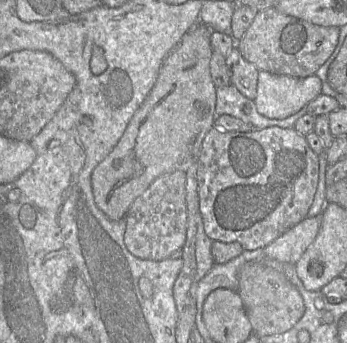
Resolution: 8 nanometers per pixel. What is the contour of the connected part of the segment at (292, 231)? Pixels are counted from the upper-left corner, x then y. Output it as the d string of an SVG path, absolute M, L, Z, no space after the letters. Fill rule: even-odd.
M322 215L306 217L263 248L268 258L295 264L316 238Z

